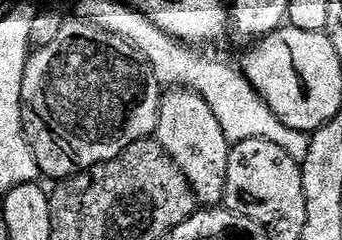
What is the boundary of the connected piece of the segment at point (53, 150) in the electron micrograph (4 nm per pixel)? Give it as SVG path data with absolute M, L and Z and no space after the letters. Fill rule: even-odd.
M67 20L66 25L60 27L60 36L55 41L48 43L48 47L43 49L34 49L27 56L26 70L22 80L22 129L26 133L26 142L34 152L39 174L43 178L51 177L51 182L54 183L64 181L67 177L74 177L100 163L108 163L112 159L116 159L116 155L120 155L128 147L132 147L132 143L153 138L158 132L158 116L163 92L163 86L159 85L157 79L154 78L154 73L150 70L150 64L147 63L146 57L140 51L136 51L136 47L132 47L116 35L108 35L108 31L100 31L100 27L92 27L92 23L87 21Z

